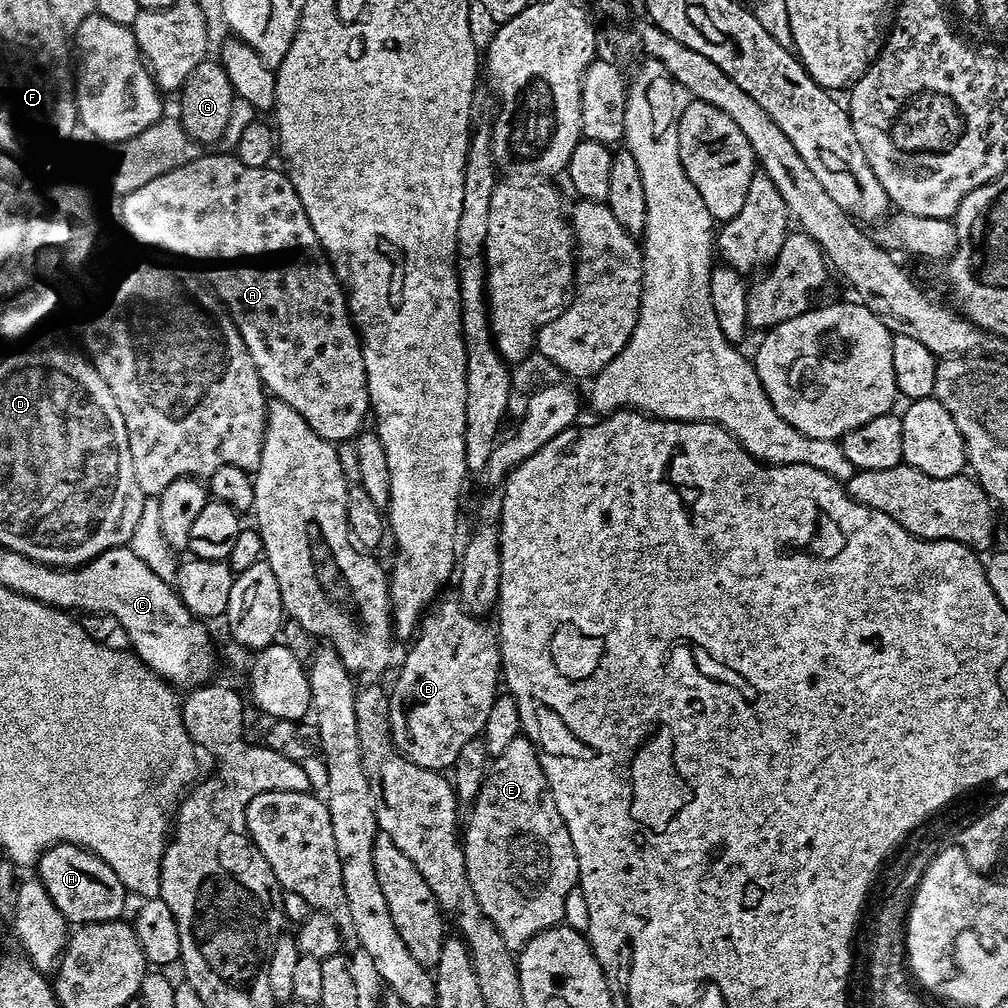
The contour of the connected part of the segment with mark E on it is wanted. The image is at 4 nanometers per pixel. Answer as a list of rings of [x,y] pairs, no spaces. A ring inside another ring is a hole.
[[[518,734],[506,742],[506,750],[495,753],[470,807],[472,813],[468,816],[468,825],[462,828],[468,881],[482,914],[490,918],[492,925],[502,934],[502,942],[506,942],[510,949],[519,950],[537,933],[563,921],[566,894],[577,887],[580,879],[570,830],[566,822],[562,822],[562,814],[558,814],[552,791],[548,789],[540,754],[527,736]]]

